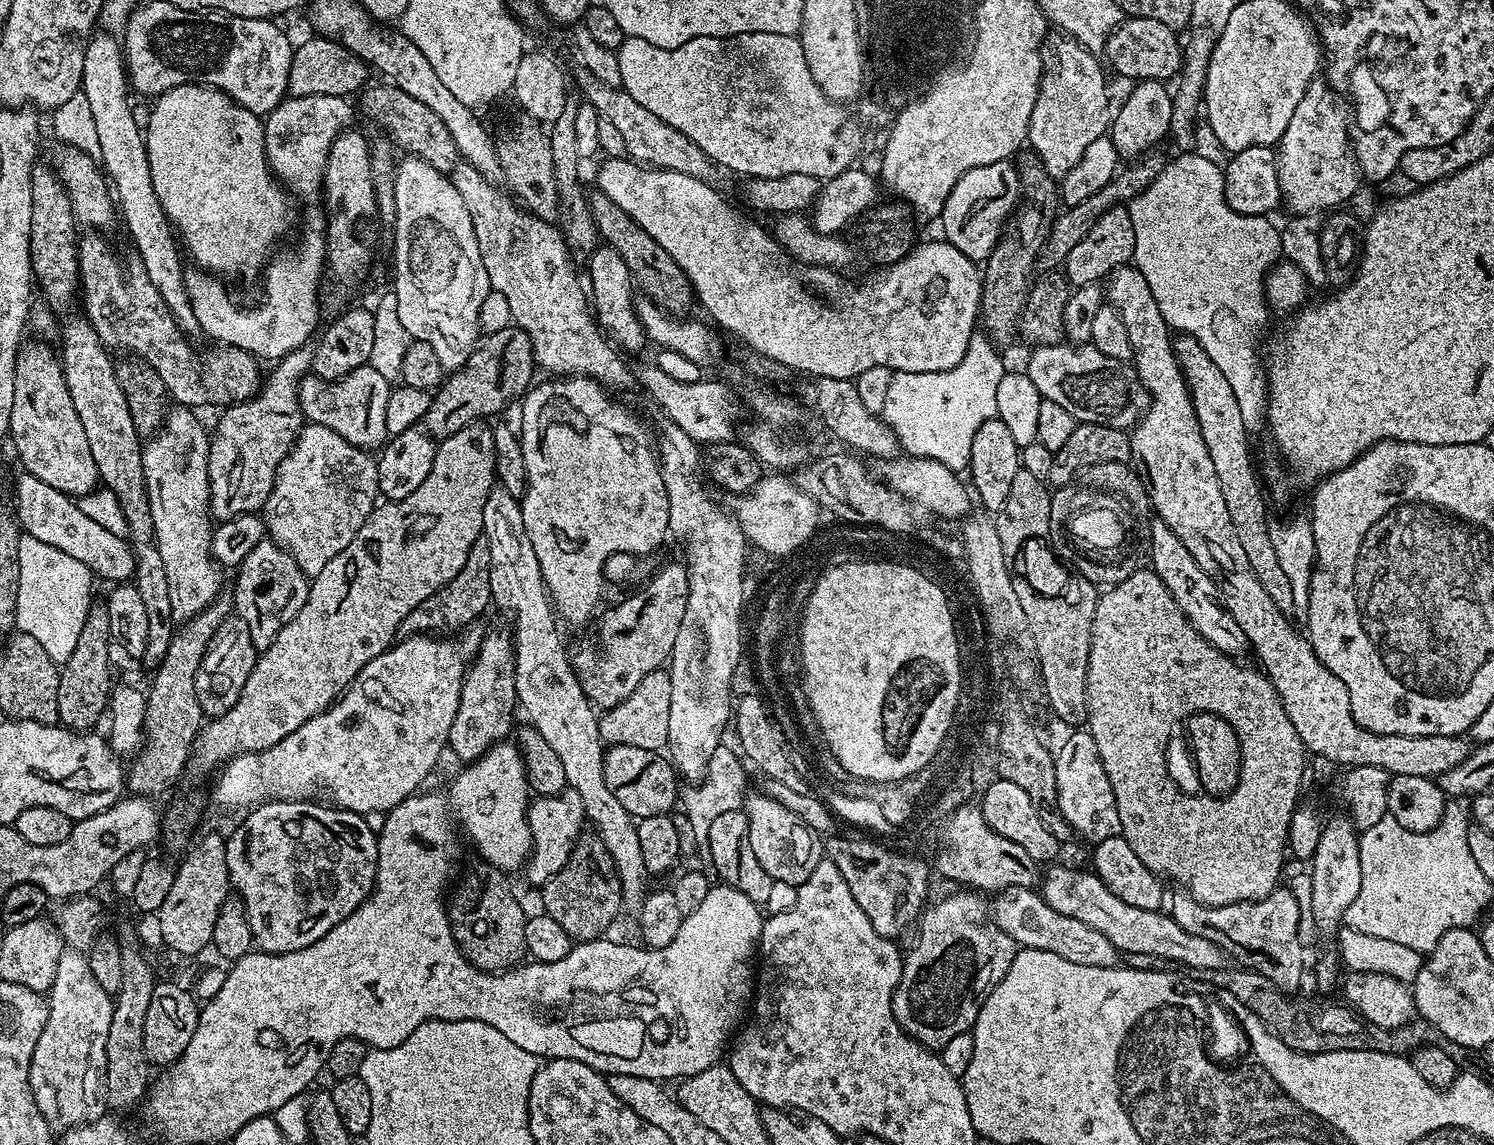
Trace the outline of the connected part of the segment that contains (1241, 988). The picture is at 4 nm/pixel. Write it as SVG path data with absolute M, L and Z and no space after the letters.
M1223 967L1218 970L1195 970L1197 981L1207 981L1213 988L1228 990L1250 1010L1250 1014L1258 1014L1262 1022L1271 1030L1290 1050L1295 1052L1337 1052L1338 1050L1366 1050L1367 1052L1381 1052L1407 1057L1418 1048L1425 1048L1428 1044L1437 1044L1450 1058L1454 1058L1457 1066L1468 1064L1473 1053L1467 1048L1450 1042L1442 1033L1433 1030L1424 1020L1414 1018L1408 1024L1397 1028L1387 1028L1377 1024L1367 1023L1363 1016L1351 1006L1340 1004L1323 1004L1320 1000L1295 1000L1295 995L1281 992L1271 987L1268 979L1262 974L1251 971L1245 967L1235 967L1236 970Z

